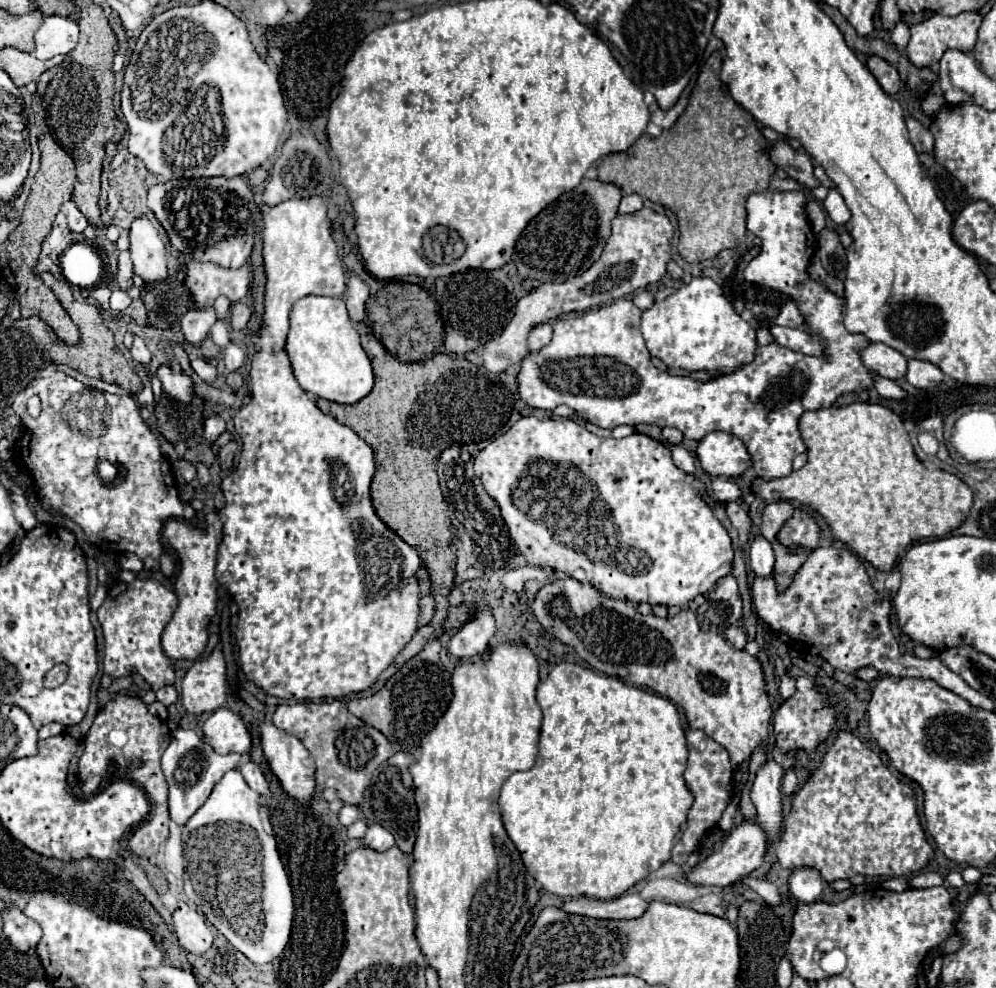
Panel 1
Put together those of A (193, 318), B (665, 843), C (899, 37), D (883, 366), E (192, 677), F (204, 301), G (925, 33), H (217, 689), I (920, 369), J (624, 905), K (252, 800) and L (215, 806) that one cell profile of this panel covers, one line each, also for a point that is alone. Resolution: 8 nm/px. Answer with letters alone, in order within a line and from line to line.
A
B
C
D
E H
F
G
I
J
K L

